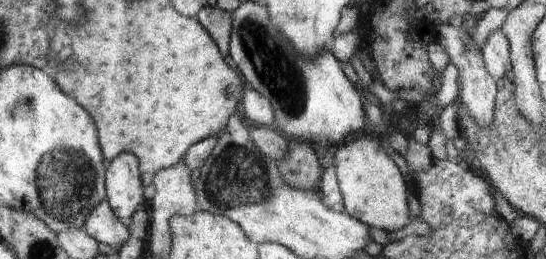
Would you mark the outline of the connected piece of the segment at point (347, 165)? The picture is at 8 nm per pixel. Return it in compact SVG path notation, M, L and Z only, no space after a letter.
M364 135L336 146L334 163L347 214L369 227L397 231L408 221L408 189L393 158L381 146L379 135Z

